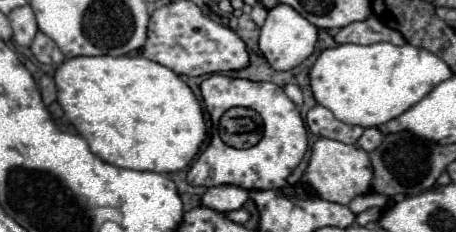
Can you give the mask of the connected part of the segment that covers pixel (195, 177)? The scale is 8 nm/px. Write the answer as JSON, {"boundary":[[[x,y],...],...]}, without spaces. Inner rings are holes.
{"boundary":[[[210,75],[200,83],[200,93],[204,105],[210,114],[211,122],[219,122],[226,109],[234,105],[250,107],[260,113],[264,121],[264,137],[258,145],[250,149],[234,149],[228,147],[217,132],[212,132],[210,143],[206,149],[196,157],[192,167],[188,169],[188,183],[202,185],[202,187],[216,187],[216,185],[236,185],[242,189],[282,189],[286,185],[286,177],[294,171],[294,167],[302,161],[306,147],[308,147],[308,131],[298,113],[298,107],[286,97],[284,89],[274,83],[264,81],[248,81],[236,79],[226,75]]]}

